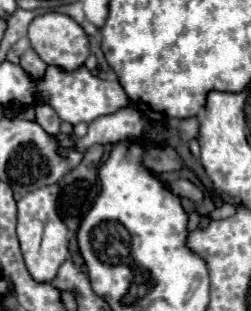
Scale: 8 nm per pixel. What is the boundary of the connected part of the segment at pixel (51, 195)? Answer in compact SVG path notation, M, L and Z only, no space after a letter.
M58 185L36 189L18 201L18 241L24 263L36 281L52 281L58 267L68 259L68 227L56 213Z

